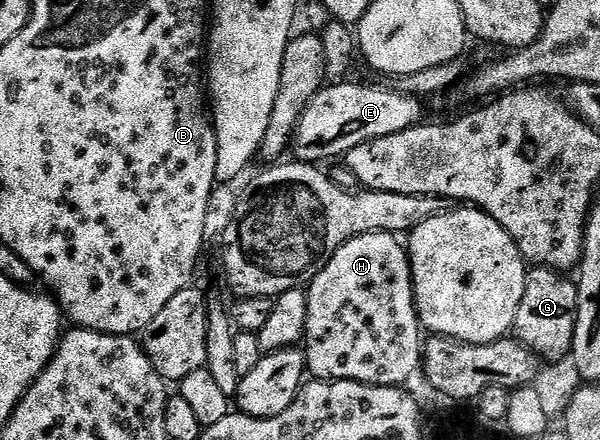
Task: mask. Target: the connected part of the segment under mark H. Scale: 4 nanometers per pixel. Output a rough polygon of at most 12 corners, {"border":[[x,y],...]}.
{"border":[[367,232],[275,297],[265,353],[317,380],[421,371],[412,263]]}

